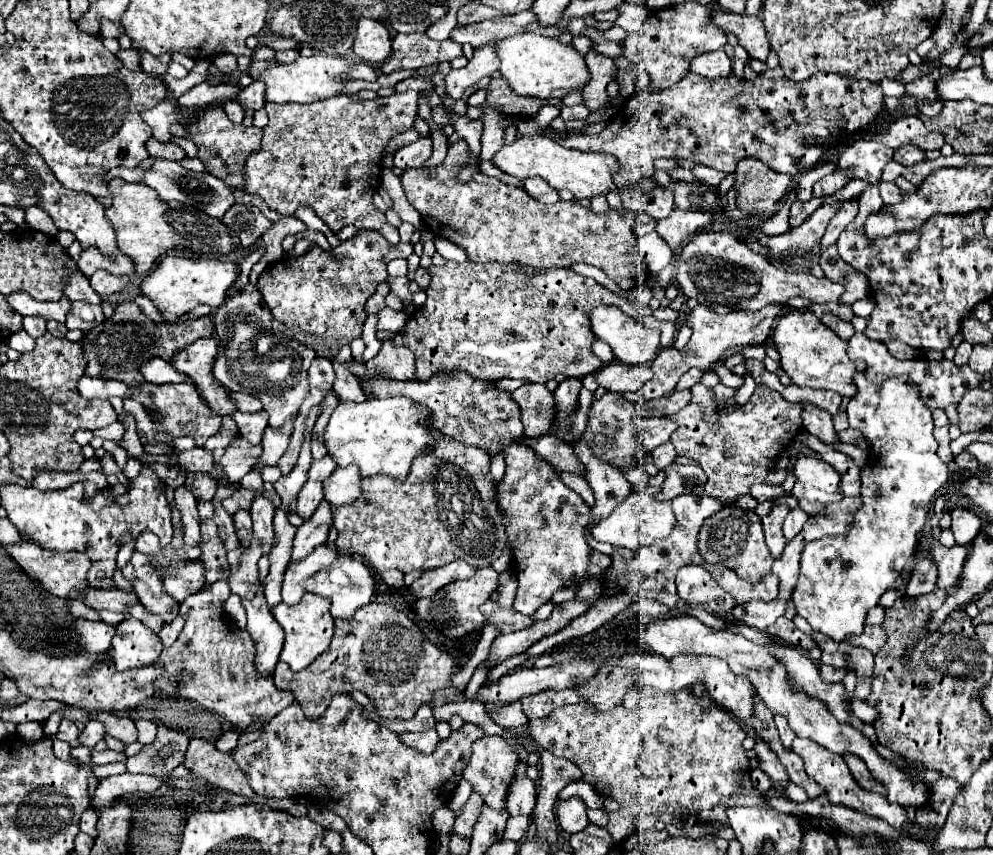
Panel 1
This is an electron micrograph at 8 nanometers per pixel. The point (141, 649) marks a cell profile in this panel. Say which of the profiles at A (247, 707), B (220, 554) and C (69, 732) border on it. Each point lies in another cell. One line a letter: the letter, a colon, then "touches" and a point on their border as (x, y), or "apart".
A: touches (159, 655)
B: apart
C: apart

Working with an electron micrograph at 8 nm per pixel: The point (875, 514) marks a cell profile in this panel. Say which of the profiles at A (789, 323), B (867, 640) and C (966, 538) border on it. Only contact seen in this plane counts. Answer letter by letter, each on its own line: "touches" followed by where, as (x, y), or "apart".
A: touches (855, 383)
B: touches (858, 634)
C: apart

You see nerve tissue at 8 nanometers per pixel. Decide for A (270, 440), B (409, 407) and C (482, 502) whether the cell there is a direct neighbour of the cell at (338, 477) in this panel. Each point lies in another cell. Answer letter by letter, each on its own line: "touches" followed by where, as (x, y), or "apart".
A: apart
B: touches (353, 464)
C: touches (353, 501)

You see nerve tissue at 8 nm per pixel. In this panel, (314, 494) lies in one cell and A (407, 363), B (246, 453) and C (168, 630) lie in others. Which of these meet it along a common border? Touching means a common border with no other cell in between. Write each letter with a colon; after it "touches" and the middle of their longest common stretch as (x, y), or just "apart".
A: apart
B: apart
C: apart

